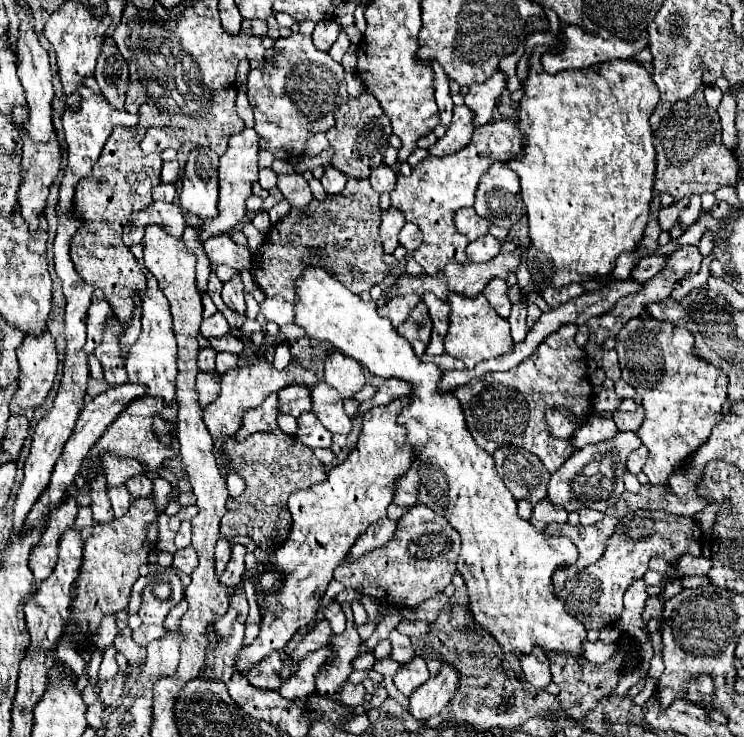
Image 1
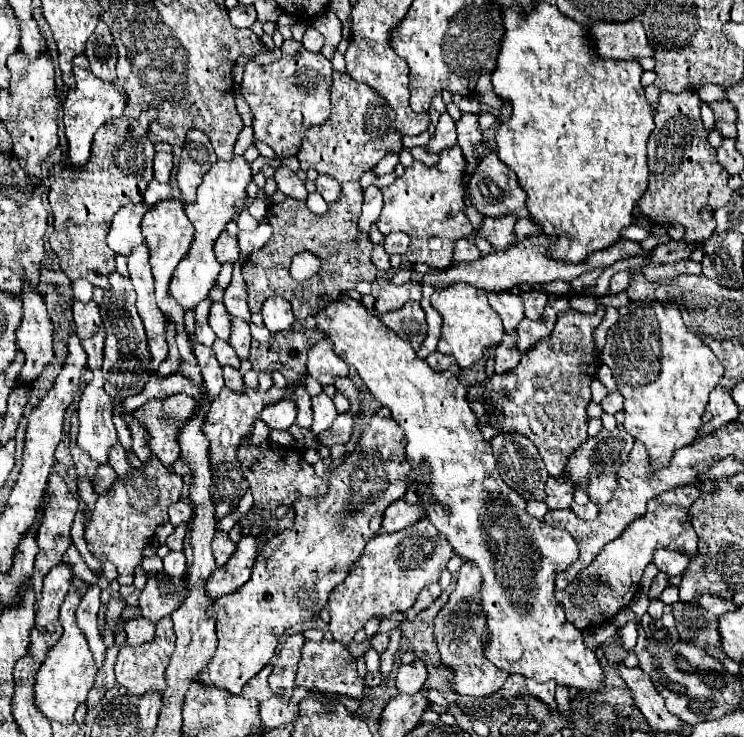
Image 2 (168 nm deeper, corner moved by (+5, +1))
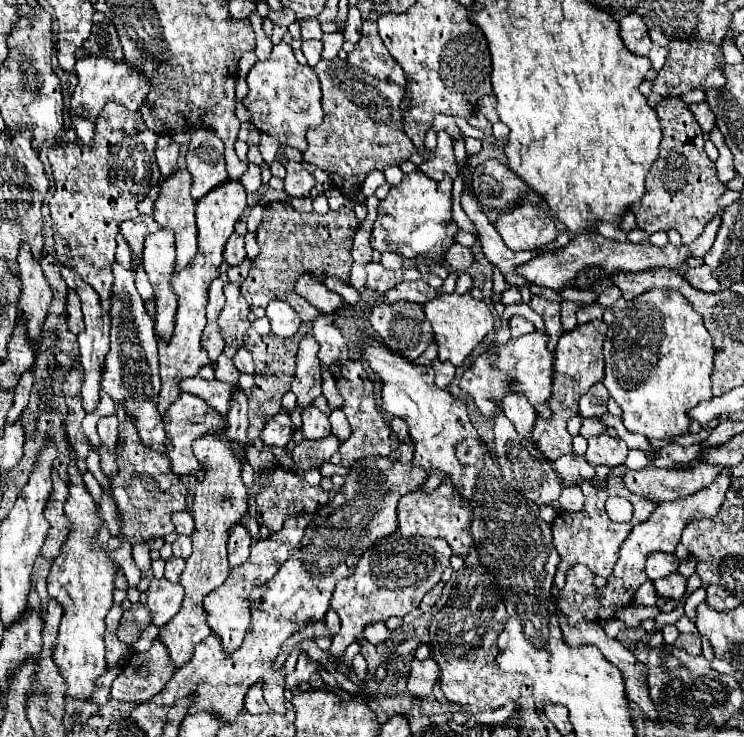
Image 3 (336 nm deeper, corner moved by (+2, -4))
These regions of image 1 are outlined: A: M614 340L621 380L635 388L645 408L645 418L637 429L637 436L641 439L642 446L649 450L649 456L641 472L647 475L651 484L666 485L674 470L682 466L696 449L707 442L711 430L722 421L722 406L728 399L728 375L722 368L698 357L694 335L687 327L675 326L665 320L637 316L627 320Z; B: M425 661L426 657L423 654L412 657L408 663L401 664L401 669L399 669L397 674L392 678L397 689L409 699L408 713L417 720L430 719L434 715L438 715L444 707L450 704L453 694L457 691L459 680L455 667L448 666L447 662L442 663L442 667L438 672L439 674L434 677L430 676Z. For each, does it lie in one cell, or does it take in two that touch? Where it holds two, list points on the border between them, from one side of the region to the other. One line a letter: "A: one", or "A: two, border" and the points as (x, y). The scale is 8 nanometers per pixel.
A: one
B: two, border (430, 676), (419, 686), (408, 697)

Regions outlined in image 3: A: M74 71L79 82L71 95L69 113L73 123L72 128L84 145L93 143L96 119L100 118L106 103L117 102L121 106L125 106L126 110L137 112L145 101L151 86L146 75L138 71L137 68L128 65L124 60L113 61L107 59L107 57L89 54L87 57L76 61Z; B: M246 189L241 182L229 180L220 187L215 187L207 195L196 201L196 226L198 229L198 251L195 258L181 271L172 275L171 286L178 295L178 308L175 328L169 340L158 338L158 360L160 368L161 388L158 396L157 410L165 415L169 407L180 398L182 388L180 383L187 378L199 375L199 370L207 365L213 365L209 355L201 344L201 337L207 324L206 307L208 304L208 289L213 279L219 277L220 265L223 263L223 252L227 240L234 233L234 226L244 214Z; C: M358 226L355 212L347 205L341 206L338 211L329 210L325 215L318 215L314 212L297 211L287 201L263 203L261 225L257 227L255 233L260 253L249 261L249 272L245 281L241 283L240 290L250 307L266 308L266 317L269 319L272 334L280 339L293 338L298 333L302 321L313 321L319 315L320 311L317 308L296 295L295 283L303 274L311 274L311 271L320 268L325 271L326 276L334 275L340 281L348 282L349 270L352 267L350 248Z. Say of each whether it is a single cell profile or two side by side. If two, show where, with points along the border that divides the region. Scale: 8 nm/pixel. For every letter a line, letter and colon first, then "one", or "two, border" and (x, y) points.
A: one
B: one
C: two, border (266, 308), (270, 301), (279, 299), (286, 302), (302, 320)

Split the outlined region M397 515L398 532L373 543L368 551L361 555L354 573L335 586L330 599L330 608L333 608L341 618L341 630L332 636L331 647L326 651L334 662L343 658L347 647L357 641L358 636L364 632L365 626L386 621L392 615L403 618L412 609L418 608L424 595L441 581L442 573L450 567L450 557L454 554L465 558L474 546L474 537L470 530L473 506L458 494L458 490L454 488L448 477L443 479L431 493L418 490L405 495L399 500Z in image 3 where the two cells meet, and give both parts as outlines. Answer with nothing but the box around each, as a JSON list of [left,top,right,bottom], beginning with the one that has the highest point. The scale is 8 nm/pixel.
[[397,477,474,558],[326,532,453,662]]

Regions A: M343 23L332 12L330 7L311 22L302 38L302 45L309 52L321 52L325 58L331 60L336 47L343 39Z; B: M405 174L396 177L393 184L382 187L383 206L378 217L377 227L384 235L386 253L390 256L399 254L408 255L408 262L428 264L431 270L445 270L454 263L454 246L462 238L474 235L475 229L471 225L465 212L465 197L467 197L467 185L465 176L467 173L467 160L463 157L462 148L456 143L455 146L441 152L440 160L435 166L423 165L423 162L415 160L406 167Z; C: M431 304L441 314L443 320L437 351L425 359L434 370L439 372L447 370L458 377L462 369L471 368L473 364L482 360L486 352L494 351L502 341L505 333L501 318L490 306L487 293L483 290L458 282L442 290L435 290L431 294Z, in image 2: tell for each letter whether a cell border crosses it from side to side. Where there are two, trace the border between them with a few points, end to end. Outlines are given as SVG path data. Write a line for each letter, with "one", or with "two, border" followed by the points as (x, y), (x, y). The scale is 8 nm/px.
A: two, border (310, 25), (324, 39), (321, 51)
B: two, border (384, 236), (394, 231), (405, 232), (410, 239), (408, 254)
C: two, border (436, 351), (451, 356), (461, 369)

